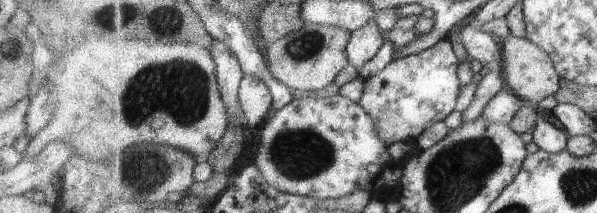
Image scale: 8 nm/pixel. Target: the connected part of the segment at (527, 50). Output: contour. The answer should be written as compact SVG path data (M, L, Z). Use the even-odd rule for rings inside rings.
M512 34L502 42L504 44L502 58L505 60L503 62L504 74L510 90L521 96L527 103L534 105L561 91L563 76L557 69L553 56L550 56L545 48L528 37L520 38Z

